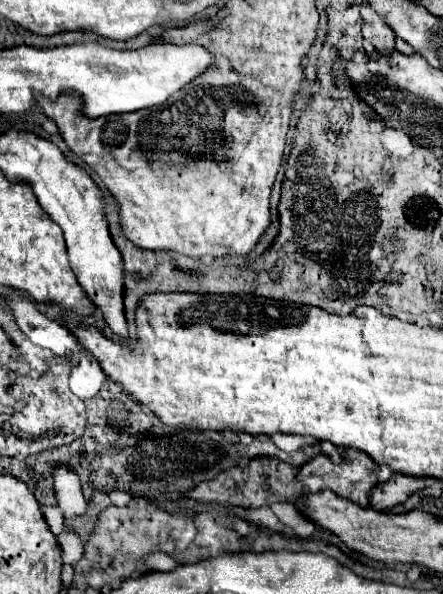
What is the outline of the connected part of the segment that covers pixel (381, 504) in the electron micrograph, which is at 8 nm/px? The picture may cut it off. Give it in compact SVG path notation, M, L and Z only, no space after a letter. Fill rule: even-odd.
M393 474L387 482L379 482L371 490L371 506L375 506L377 510L391 510L393 506L401 504L411 494L421 492L423 488L425 488L423 478Z

